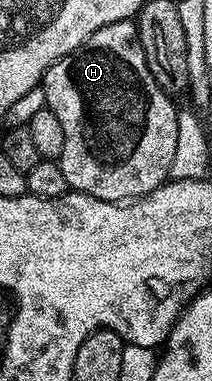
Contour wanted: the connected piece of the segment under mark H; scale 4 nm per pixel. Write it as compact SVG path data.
M135 20L110 23L94 31L82 47L48 68L42 82L43 89L43 104L54 111L66 135L59 162L69 190L103 201L131 203L153 193L169 180L177 144L178 109L172 106L173 98L158 87L154 75L150 75L150 67L146 67L146 55L138 39Z

